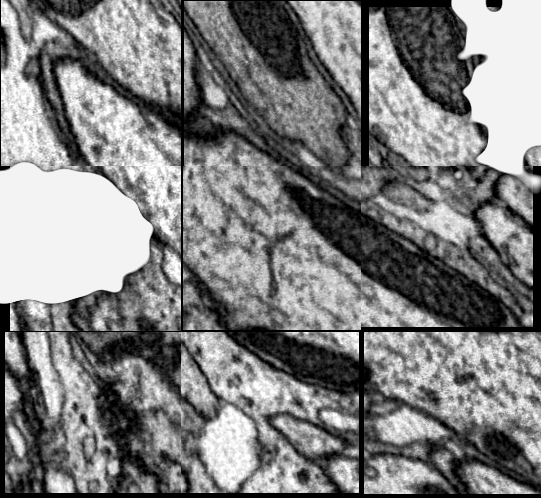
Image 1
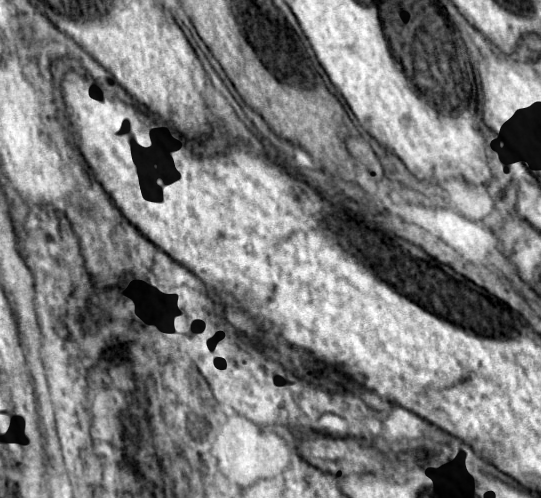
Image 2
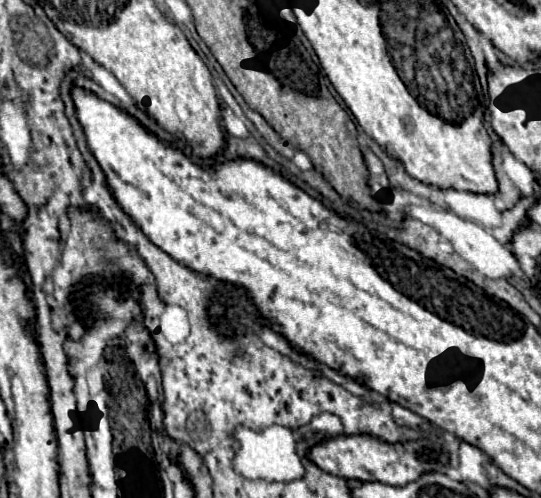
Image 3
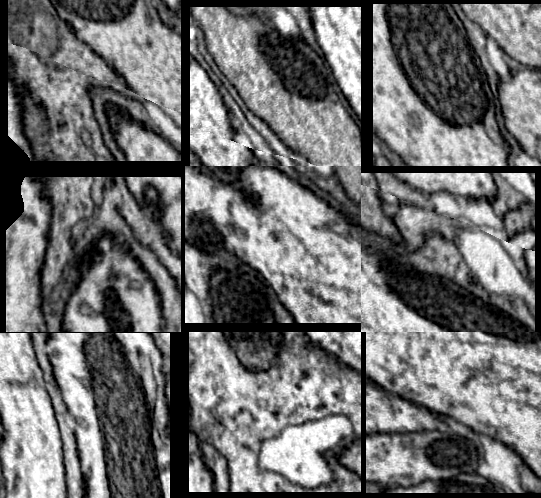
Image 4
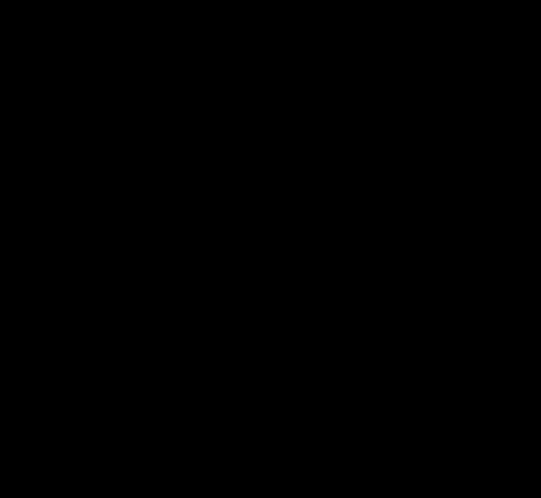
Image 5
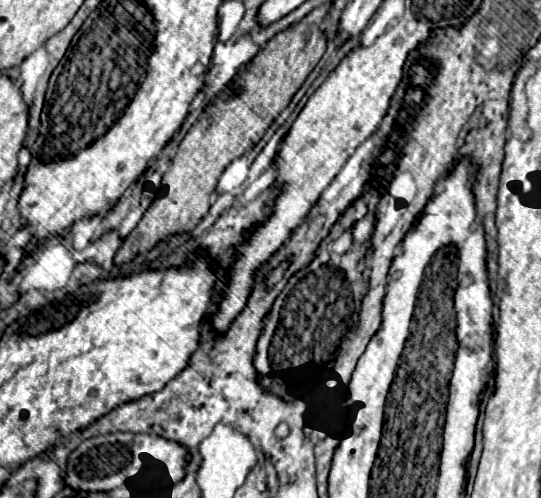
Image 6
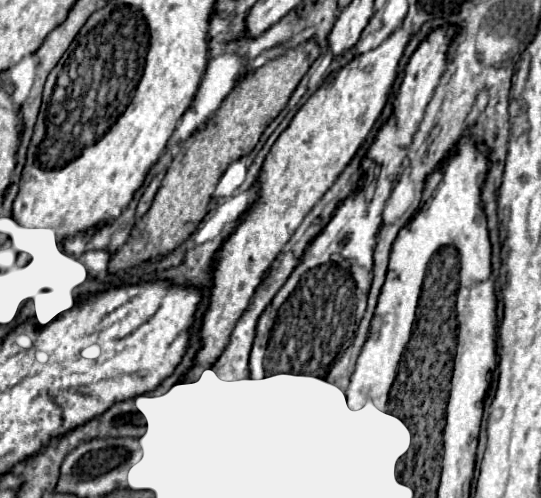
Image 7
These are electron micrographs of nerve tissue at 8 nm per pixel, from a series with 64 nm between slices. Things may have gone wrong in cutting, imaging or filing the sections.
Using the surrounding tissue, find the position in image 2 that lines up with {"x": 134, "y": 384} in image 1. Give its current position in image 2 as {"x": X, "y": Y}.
{"x": 130, "y": 389}

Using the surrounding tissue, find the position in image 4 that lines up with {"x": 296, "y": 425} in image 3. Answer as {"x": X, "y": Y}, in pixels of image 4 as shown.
{"x": 310, "y": 425}

